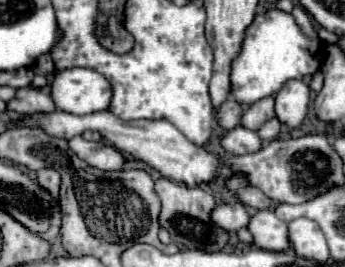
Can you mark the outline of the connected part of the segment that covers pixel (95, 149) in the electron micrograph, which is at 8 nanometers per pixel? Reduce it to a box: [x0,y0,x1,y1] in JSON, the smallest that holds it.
[68,137,124,171]

